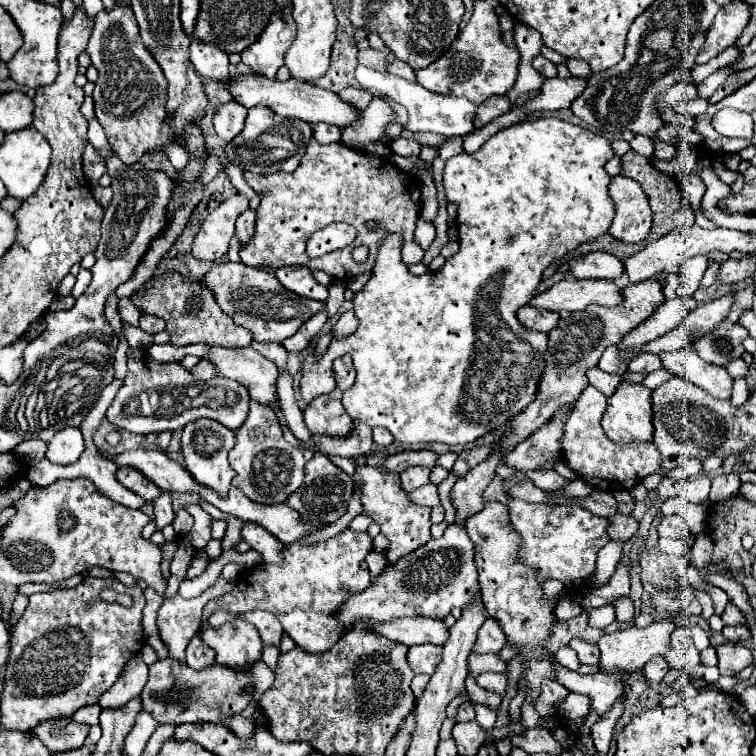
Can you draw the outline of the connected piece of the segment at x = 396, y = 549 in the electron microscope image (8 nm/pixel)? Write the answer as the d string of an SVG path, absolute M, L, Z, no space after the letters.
M359 466L351 478L353 478L353 484L361 488L363 514L373 518L373 522L379 524L381 534L389 540L389 548L387 548L389 564L397 564L399 558L409 556L413 550L421 548L431 540L431 534L429 534L431 508L419 506L409 500L407 492L401 488L399 474L383 474L381 467Z

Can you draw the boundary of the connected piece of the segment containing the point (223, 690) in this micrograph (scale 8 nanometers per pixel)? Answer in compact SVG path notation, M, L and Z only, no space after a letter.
M165 658L165 660L157 660L153 666L149 666L149 680L141 692L141 700L143 700L143 708L159 724L163 724L163 722L173 722L173 724L219 722L219 712L243 712L253 698L259 698L263 692L267 692L267 688L271 688L273 680L275 680L275 674L271 672L271 668L265 662L255 664L255 668L251 668L251 672L235 672L233 668L223 668L219 664L215 664L215 668L205 668L203 672L195 672L193 668L179 668L179 664L175 664L175 660Z

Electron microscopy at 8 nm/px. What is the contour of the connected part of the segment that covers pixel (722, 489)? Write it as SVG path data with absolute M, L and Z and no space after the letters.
M725 474L725 476L717 476L711 480L713 486L711 486L711 494L709 498L711 500L727 500L731 498L733 494L739 494L739 474Z

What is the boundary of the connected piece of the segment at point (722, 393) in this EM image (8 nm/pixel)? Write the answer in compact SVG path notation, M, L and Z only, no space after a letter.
M685 346L685 348L673 350L673 352L659 352L657 356L661 358L663 368L669 370L671 374L679 374L679 376L691 380L693 384L707 390L711 396L715 396L719 400L731 398L733 380L727 374L727 370L699 358L695 354L693 346Z

